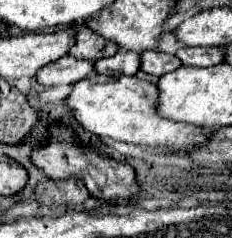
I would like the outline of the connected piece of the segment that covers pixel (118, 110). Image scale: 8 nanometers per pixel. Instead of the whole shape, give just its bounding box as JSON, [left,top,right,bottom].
[65,73,207,149]

